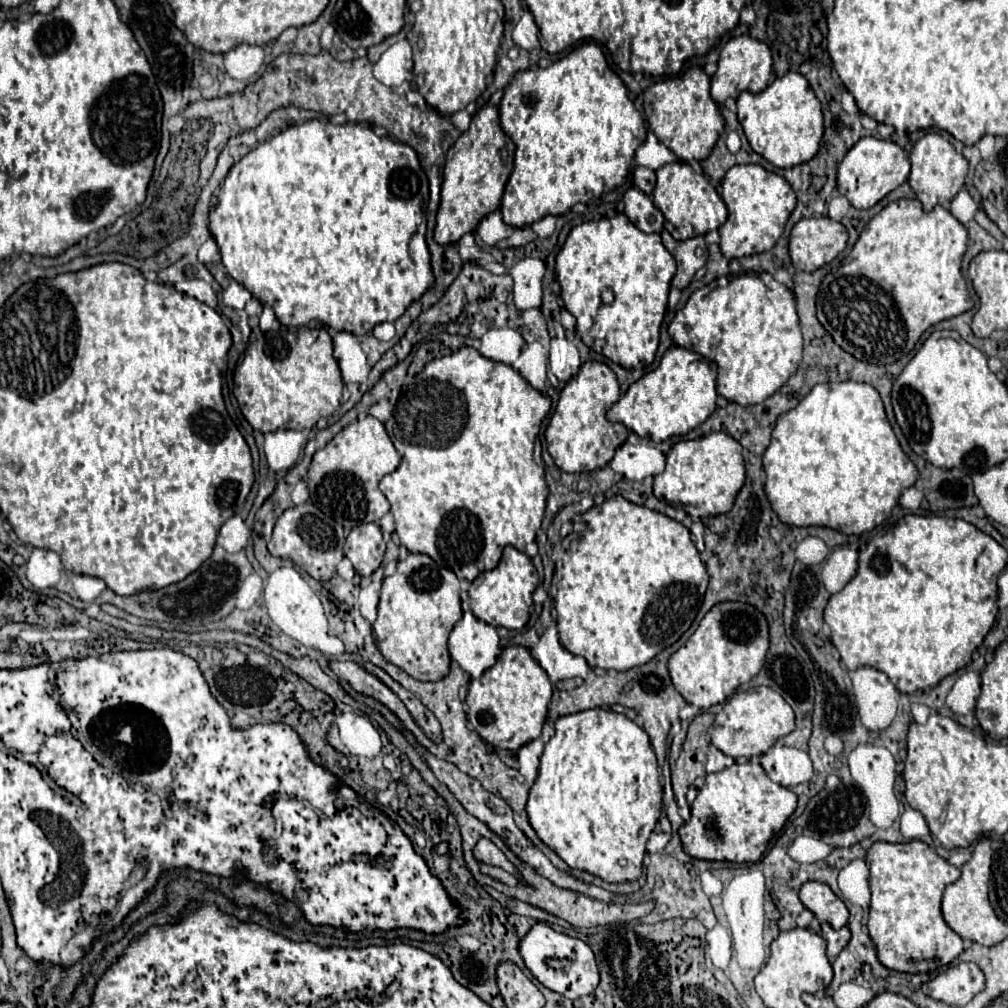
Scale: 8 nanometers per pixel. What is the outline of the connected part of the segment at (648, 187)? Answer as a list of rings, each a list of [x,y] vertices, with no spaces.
[[[637,166],[633,170],[633,182],[639,190],[643,190],[645,194],[651,194],[653,192],[653,186],[655,186],[655,172],[649,170],[649,168],[643,168],[643,166]]]

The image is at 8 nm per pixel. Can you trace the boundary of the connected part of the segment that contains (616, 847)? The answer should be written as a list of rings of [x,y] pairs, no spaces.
[[[593,708],[561,716],[555,736],[545,744],[539,776],[529,792],[527,816],[537,836],[571,868],[585,870],[605,882],[633,882],[641,876],[645,844],[661,816],[663,788],[649,736],[627,716]]]

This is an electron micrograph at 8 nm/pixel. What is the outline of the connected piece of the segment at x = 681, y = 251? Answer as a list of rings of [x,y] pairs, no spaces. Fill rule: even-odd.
[[[667,230],[661,232],[663,236],[663,246],[671,252],[671,256],[675,258],[677,262],[677,272],[673,276],[673,286],[683,290],[689,286],[691,278],[693,278],[693,272],[701,266],[705,266],[707,262],[707,254],[703,256],[697,256],[697,248],[705,246],[703,242],[703,236],[695,236],[695,238],[689,238],[689,240],[675,240]]]

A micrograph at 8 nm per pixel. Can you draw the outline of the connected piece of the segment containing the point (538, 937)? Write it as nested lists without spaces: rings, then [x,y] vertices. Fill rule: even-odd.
[[[543,922],[535,924],[531,932],[523,938],[521,956],[526,968],[531,970],[531,974],[545,988],[559,992],[567,998],[579,998],[579,996],[591,994],[599,984],[599,968],[595,964],[595,956],[591,948],[583,940],[571,938],[567,934],[559,934]]]

